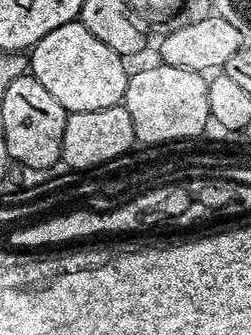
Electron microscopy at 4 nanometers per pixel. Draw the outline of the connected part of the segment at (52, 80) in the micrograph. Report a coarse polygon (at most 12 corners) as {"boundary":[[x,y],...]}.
{"boundary":[[78,20],[29,51],[70,113],[118,106],[129,69]]}

